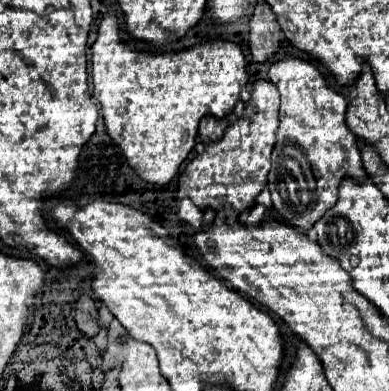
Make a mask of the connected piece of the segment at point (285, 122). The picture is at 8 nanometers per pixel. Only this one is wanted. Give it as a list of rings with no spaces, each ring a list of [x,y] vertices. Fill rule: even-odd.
[[[287,57],[271,65],[269,81],[275,83],[281,93],[281,125],[273,147],[267,189],[271,191],[273,209],[285,225],[311,229],[311,225],[315,225],[315,221],[335,205],[339,183],[345,177],[355,181],[367,179],[359,139],[345,123],[347,103],[343,95],[327,87],[313,63]],[[305,161],[311,171],[305,171]]]

